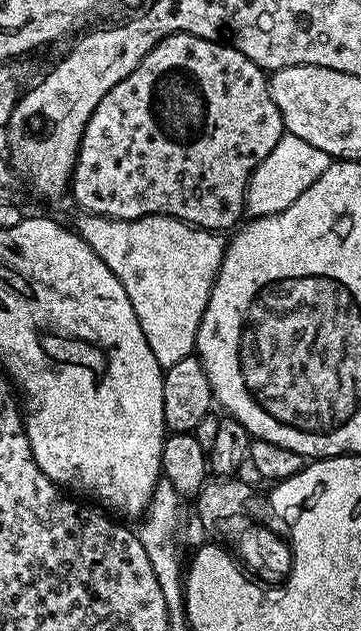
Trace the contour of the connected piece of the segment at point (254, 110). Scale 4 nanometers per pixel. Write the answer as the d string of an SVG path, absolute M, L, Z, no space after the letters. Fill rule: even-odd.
M174 34L164 39L141 62L136 72L132 72L132 76L120 80L120 84L116 84L116 88L112 88L112 92L108 92L108 96L100 100L96 112L92 112L86 125L86 135L82 138L78 163L74 166L72 195L74 194L75 200L83 206L81 209L85 213L98 214L102 218L129 220L147 218L153 214L166 214L170 218L179 218L182 222L197 226L200 230L227 232L226 230L232 229L233 231L243 221L241 218L244 218L250 177L256 173L260 163L274 151L276 144L282 141L283 133L282 117L270 95L267 71L261 70L256 63L248 60L248 56L244 56L244 52L240 52L225 41L213 42L191 34Z

